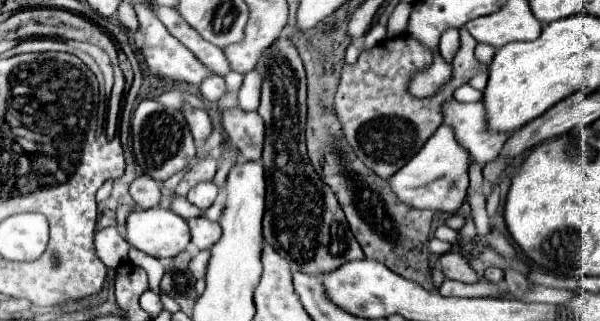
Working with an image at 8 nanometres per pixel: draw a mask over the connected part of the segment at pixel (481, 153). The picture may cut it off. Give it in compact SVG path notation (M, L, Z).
M448 100L442 104L444 124L452 126L458 144L480 164L496 158L500 144L510 134L488 134L484 124L484 104L462 104L458 100Z

